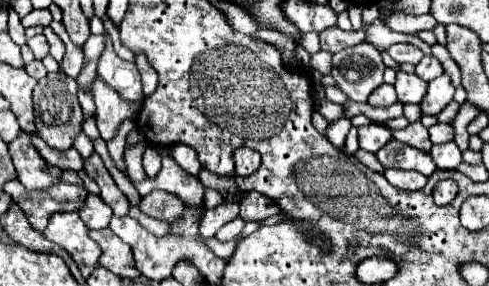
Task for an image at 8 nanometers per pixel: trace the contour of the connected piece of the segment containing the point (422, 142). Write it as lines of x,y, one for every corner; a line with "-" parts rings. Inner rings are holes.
417,121
417,123
409,123
405,129
403,129
403,133
401,131
391,131
393,133
393,137
397,139
397,141
403,141
405,145
411,145
411,147
415,147
415,149
419,149
419,151
425,151
425,153
429,153
431,151
431,139
429,139
429,133
427,133
427,129
421,125
421,121

